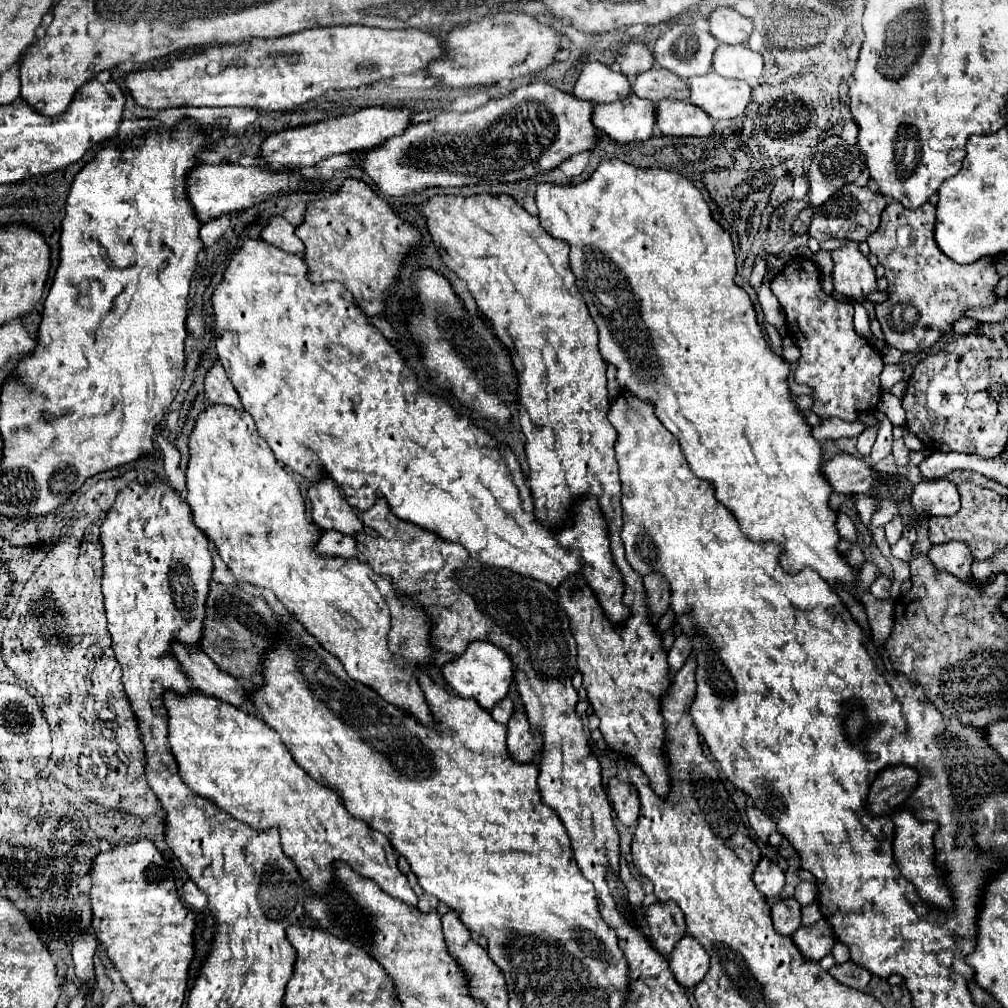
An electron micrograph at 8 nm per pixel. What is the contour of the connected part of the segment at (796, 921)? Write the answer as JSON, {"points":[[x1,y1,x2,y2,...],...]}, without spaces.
{"points":[[780,899,772,907,772,923,780,935,792,935,800,927,800,905,796,899]]}

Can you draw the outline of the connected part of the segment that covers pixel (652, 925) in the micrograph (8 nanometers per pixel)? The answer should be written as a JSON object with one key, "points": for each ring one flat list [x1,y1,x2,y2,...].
{"points":[[654,903,644,909,644,925,650,945,668,957,676,943,686,935,686,923,680,907,676,903]]}

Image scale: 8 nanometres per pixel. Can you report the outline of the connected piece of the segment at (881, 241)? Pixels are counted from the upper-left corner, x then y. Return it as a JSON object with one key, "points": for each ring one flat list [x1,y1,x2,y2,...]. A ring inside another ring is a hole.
{"points":[[892,199,882,211,880,227,866,239,870,253,878,257,878,263,884,265,888,279,890,297,876,307,878,323,884,331,886,343,902,353,932,349,942,337,954,335,952,325,958,319,964,319,970,307,990,307,998,299,994,287,1000,281,1000,275,994,261,990,257,982,257,968,265,954,263,940,251,934,239,934,223,934,203,924,203,922,207,910,211],[902,225,910,225,916,233,914,243,908,247,900,247,896,243,896,231]]}

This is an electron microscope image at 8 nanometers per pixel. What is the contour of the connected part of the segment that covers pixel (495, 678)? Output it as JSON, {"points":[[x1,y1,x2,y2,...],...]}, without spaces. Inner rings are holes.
{"points":[[472,641,460,657,456,657,454,661,448,661,442,667,442,675,444,675,446,685,456,695,472,697,484,709,490,709,494,703,498,703,500,699,506,697,508,687,510,687,512,677,514,677,514,669,512,669,510,657,502,649,498,649,496,645,492,645,488,641]]}

